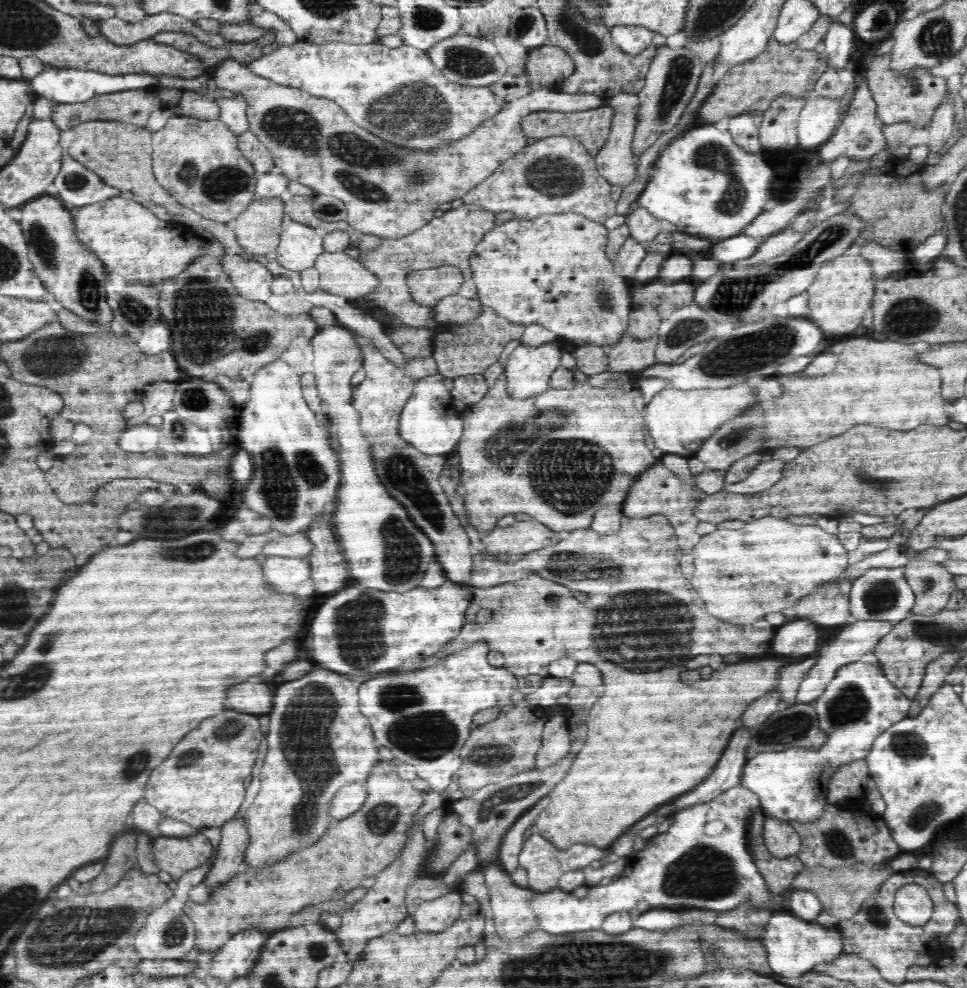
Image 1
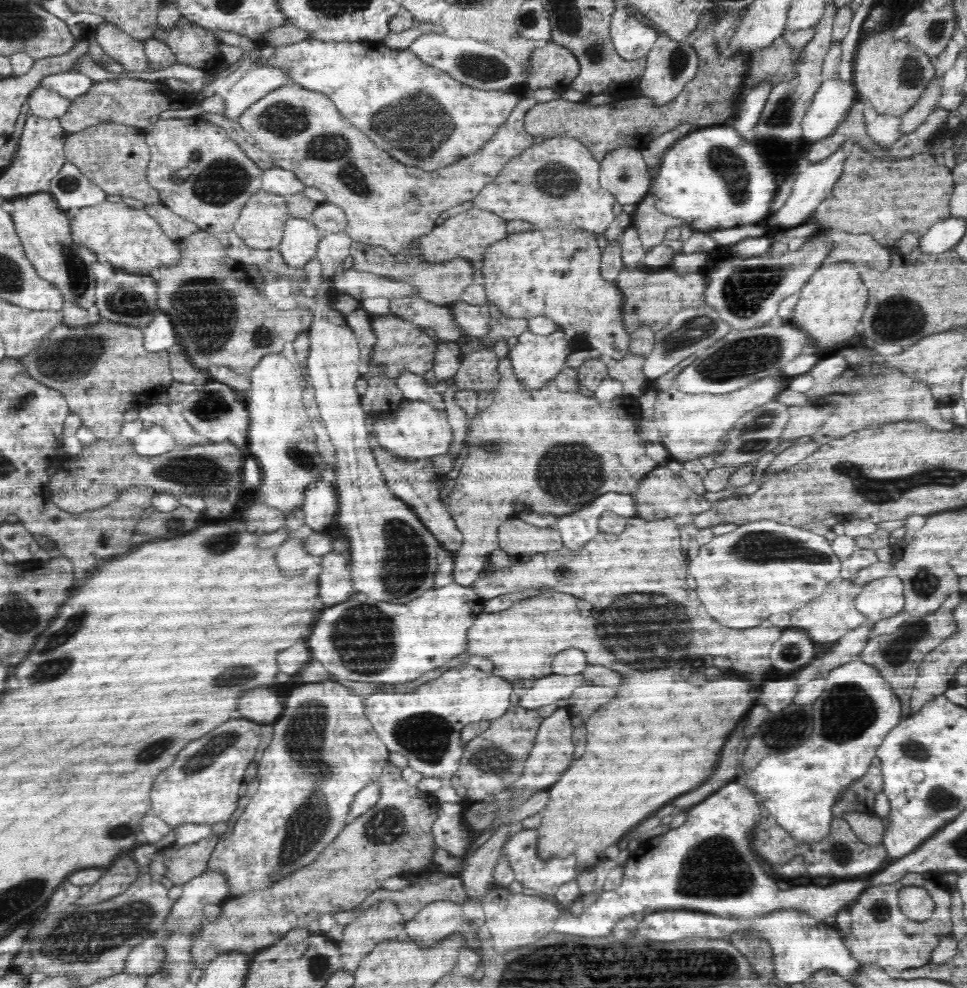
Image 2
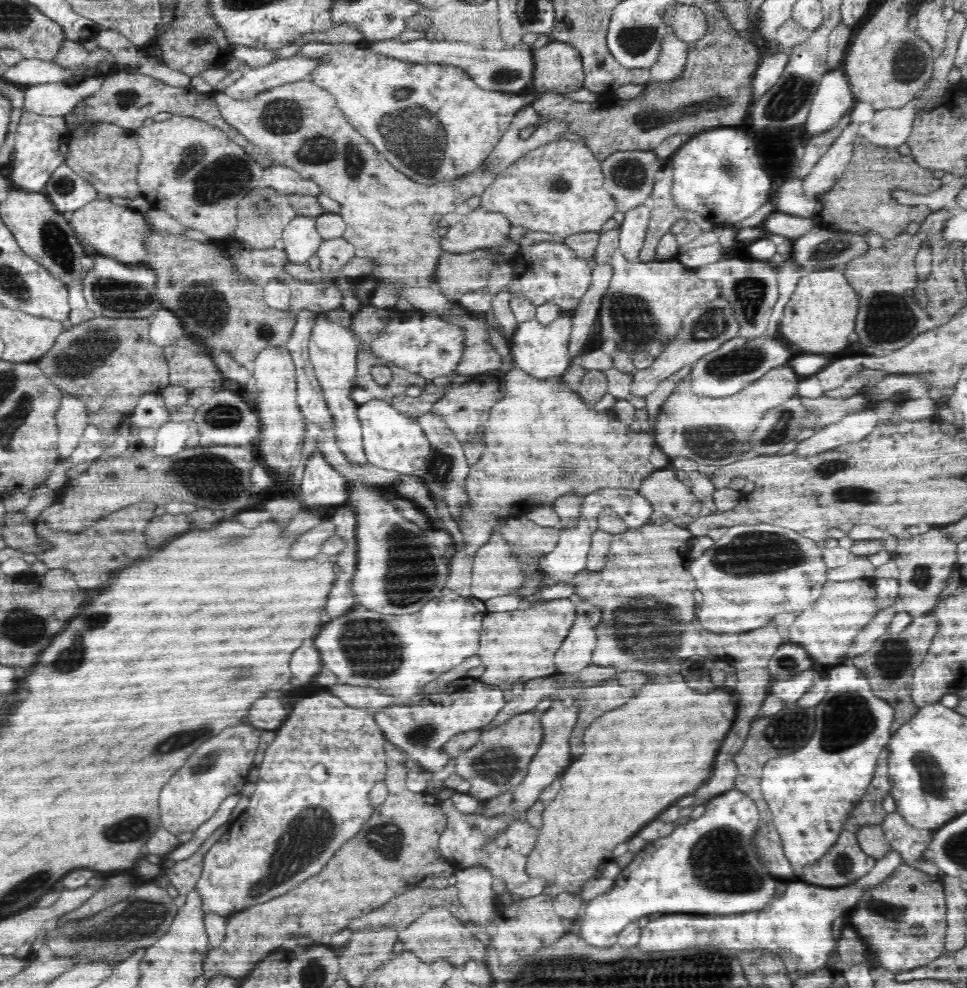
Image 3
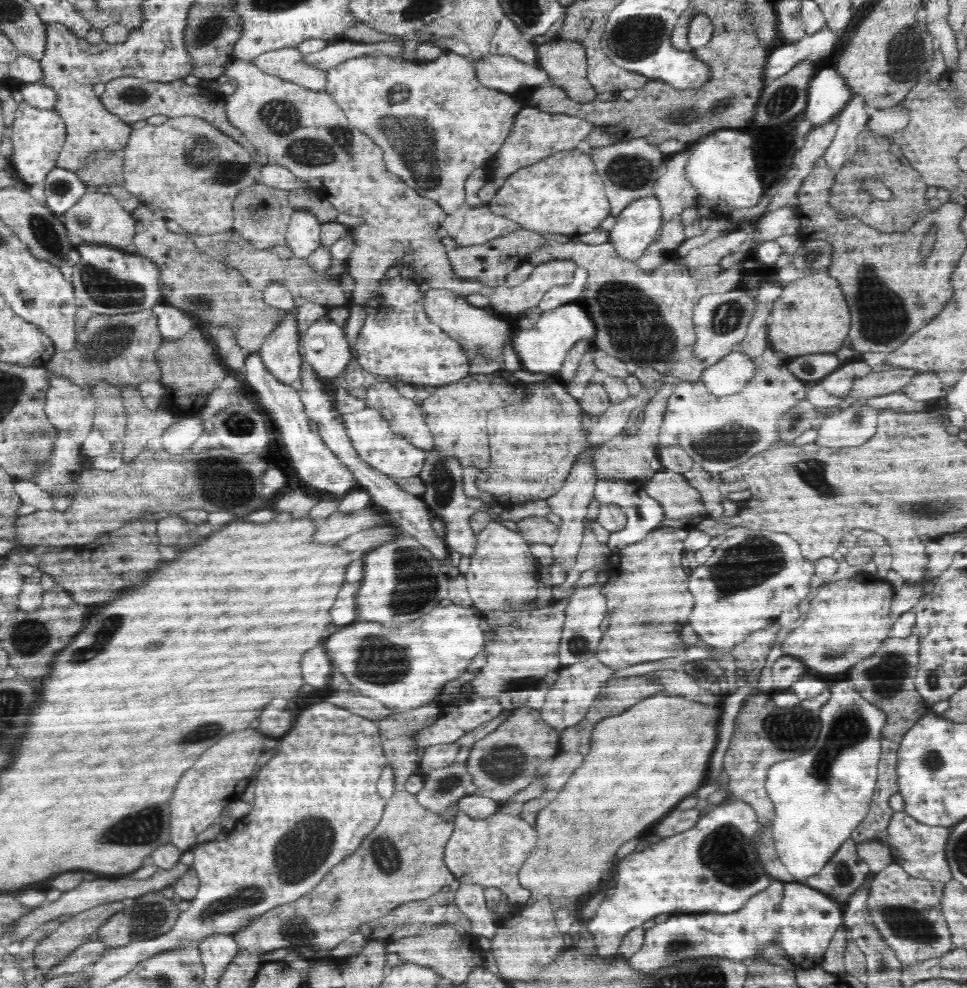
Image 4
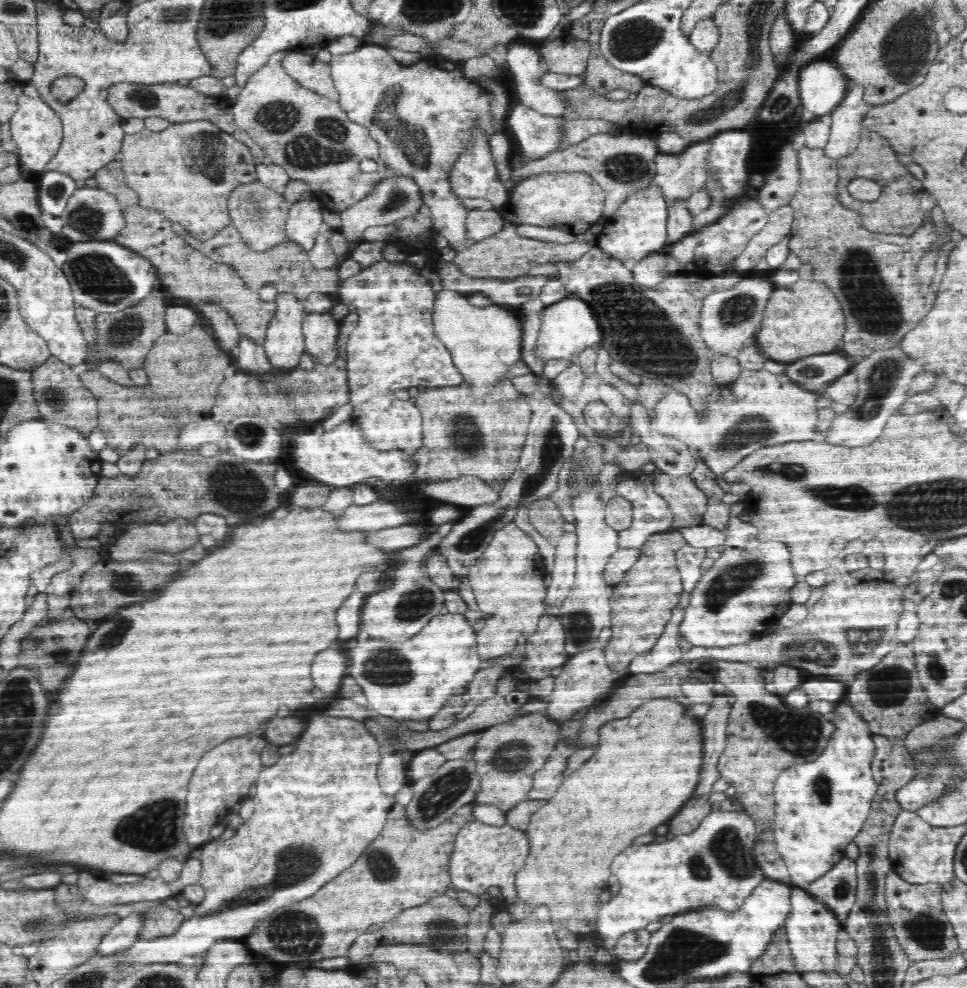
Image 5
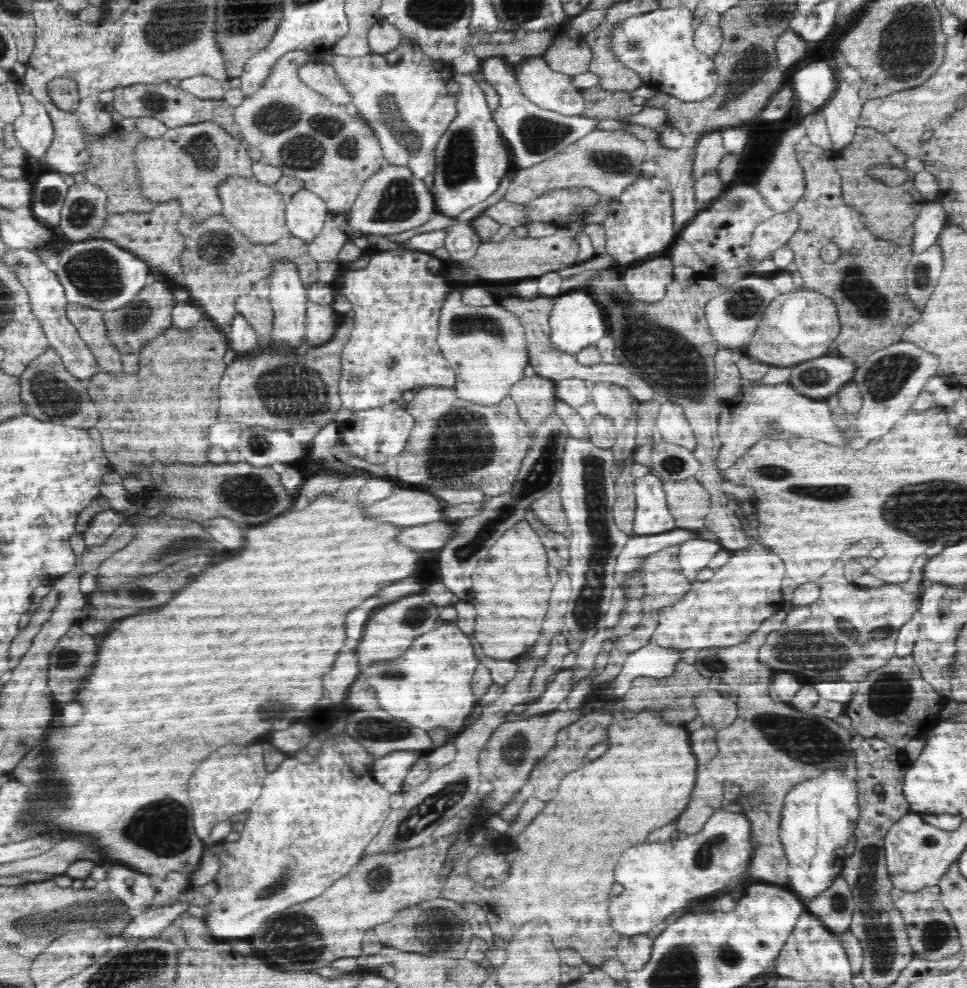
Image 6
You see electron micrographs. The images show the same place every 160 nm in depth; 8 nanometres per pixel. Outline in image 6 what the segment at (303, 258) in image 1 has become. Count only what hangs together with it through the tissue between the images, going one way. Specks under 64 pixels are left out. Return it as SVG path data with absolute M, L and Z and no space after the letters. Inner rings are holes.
M306 188L296 192L285 209L290 236L297 236L311 243L324 229L328 213L326 202L314 192Z

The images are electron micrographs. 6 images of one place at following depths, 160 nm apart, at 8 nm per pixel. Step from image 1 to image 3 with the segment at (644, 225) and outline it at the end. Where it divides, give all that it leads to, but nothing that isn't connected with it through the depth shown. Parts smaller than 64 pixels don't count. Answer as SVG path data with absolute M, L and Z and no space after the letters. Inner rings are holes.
M666 163L655 182L653 194L650 196L649 203L653 208L653 216L649 222L643 250L639 256L639 261L642 263L655 261L656 247L662 236L672 229L674 223L685 216L685 211L679 209L673 202L672 186L672 166Z

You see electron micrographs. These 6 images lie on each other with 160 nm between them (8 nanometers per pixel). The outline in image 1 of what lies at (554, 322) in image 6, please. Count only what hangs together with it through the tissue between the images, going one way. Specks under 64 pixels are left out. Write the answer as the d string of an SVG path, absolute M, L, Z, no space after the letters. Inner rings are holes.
M557 340L535 347L520 343L504 363L510 397L523 399L546 392L552 374L561 365L561 356Z

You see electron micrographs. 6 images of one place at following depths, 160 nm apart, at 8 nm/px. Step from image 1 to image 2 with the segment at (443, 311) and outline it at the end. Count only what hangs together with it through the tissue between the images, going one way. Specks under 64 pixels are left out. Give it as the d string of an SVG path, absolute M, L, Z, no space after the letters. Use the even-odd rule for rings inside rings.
M460 300L450 305L450 311L454 313L454 319L465 335L480 339L488 337L490 333L491 317L488 307L488 304L476 306Z

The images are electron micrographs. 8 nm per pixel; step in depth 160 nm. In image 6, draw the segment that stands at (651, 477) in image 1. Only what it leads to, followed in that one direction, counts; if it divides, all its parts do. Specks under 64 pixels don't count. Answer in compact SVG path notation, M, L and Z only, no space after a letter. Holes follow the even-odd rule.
M692 477L680 482L664 480L662 486L667 496L667 507L676 520L677 528L702 528L711 504L711 496L702 483Z

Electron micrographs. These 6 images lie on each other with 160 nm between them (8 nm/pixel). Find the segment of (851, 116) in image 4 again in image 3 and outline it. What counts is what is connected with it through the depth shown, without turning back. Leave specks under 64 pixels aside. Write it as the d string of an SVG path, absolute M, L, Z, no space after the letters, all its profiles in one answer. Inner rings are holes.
M850 122L825 152L824 156L802 180L804 194L807 198L818 201L828 190L832 190L834 182L846 170L853 155L854 140L859 136L859 124Z

